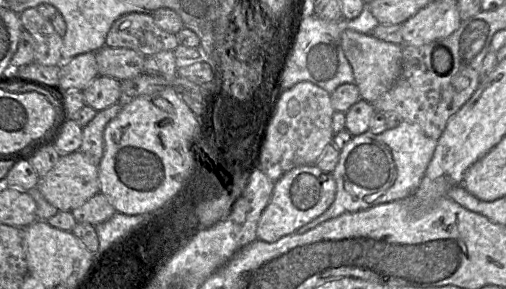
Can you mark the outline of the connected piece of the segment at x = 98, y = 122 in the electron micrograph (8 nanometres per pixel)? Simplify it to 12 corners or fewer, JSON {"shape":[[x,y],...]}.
{"shape":[[123,102],[98,111],[83,127],[80,151],[99,164],[104,129]]}

